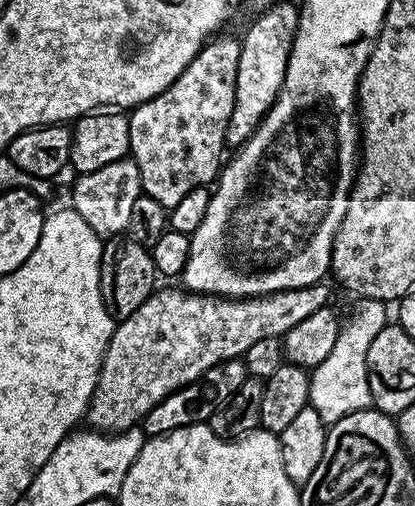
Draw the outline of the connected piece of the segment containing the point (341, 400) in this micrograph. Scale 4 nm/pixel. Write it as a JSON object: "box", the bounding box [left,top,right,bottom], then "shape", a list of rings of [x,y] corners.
{"box":[310,301,389,427],"shape":[[[364,301],[357,305],[360,306],[353,311],[352,318],[349,321],[347,318],[341,324],[338,340],[334,342],[330,355],[326,355],[319,367],[310,373],[310,405],[318,411],[318,415],[328,427],[338,419],[372,405],[366,355],[370,351],[370,343],[374,343],[374,335],[384,329],[389,317],[384,310],[387,308],[381,302]]]}

